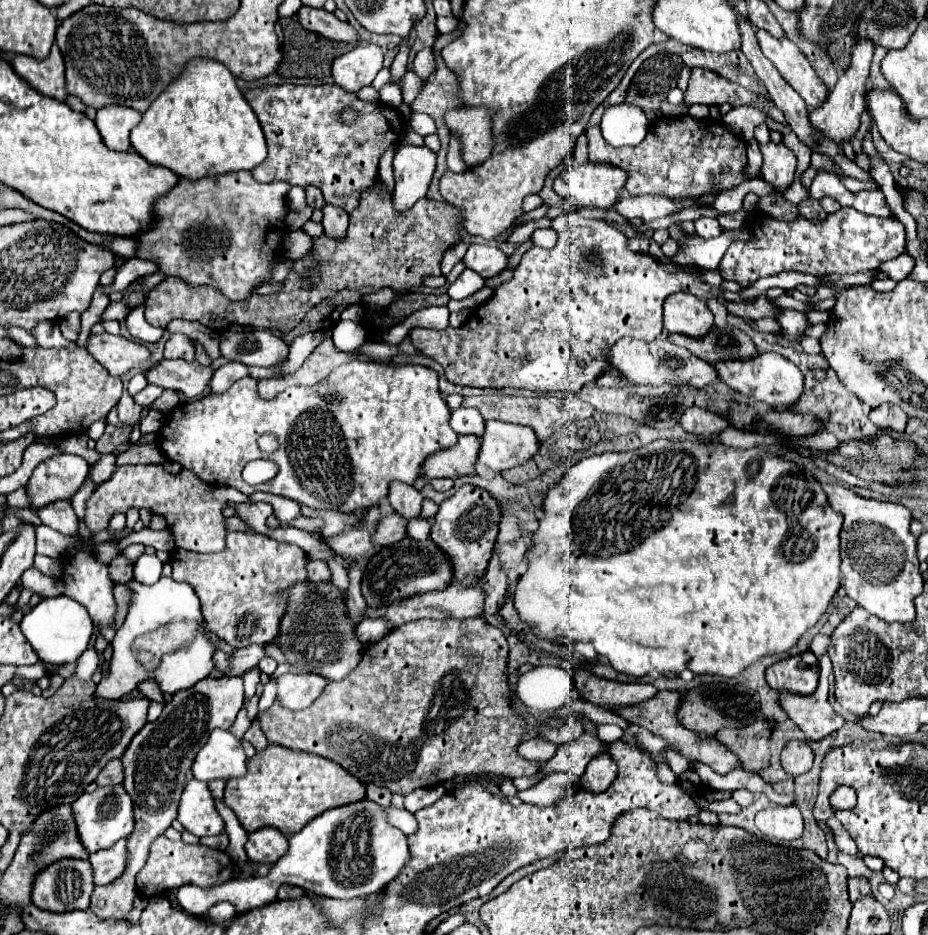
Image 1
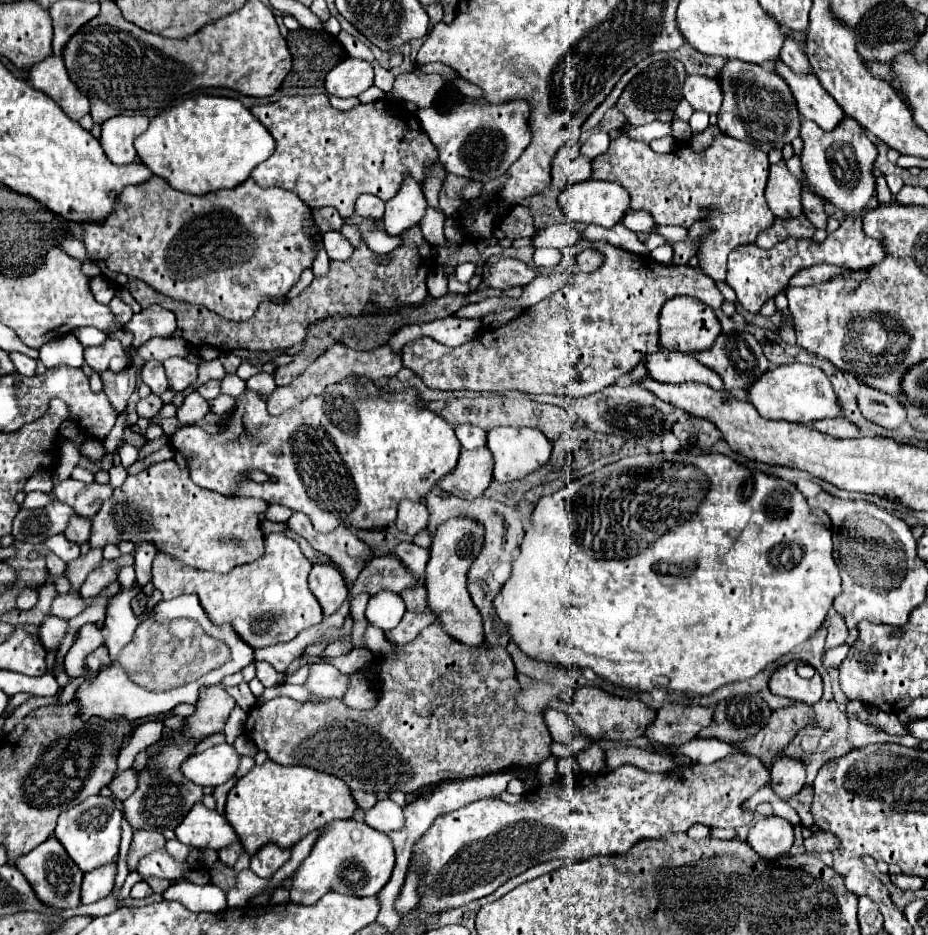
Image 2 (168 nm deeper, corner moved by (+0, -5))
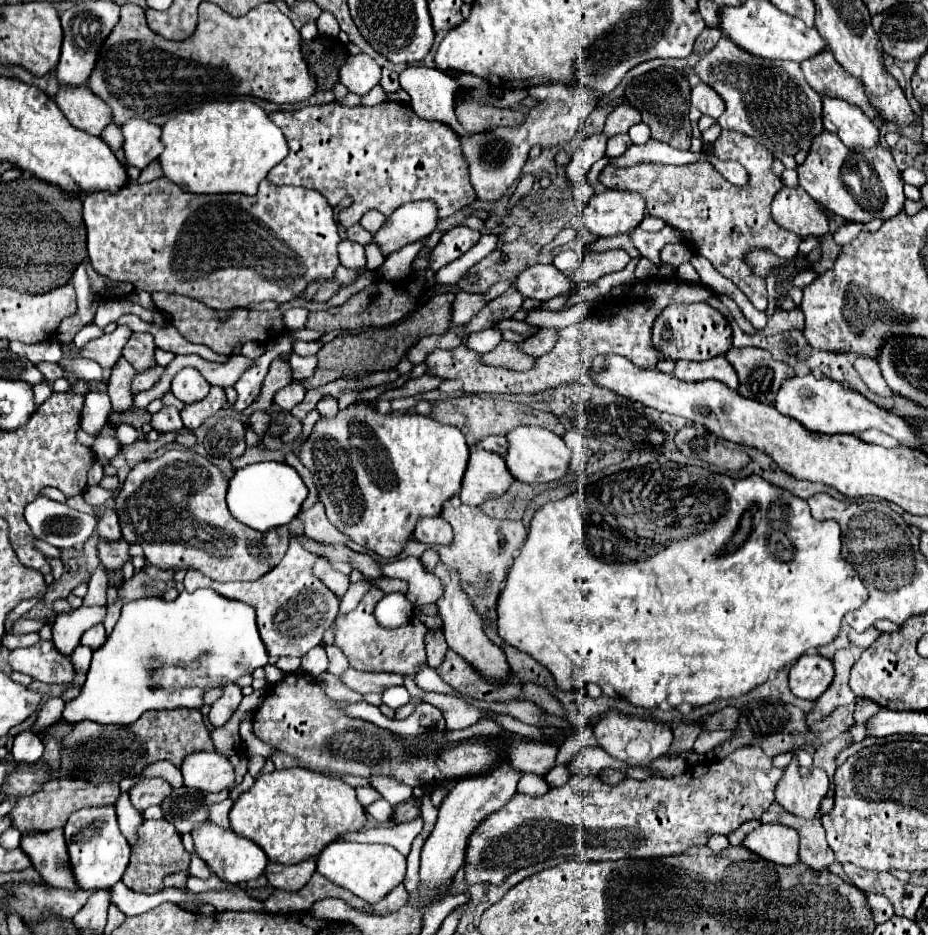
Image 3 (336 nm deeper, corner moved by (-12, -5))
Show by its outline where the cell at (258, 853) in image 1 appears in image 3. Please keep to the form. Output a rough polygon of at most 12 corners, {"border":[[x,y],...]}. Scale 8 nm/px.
{"border":[[316,860],[292,866],[270,862],[266,878],[278,890],[296,892],[316,872]]}

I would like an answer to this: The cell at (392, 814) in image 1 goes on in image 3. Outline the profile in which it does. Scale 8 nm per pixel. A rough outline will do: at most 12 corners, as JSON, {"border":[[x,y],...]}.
{"border":[[384,798],[366,806],[378,822],[392,818],[392,804]]}

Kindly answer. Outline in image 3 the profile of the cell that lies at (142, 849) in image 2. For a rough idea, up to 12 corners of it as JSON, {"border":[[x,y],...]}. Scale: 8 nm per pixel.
{"border":[[166,820],[136,828],[122,882],[160,892],[168,874],[188,870],[190,854]]}

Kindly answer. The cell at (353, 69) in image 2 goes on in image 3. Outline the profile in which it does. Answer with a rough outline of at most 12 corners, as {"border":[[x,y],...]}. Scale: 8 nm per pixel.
{"border":[[356,54],[340,68],[340,82],[368,94],[380,82],[380,66]]}

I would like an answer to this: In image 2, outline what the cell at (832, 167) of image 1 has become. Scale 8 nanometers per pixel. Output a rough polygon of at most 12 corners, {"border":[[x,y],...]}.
{"border":[[850,116],[830,132],[802,120],[808,188],[864,210],[878,154]]}

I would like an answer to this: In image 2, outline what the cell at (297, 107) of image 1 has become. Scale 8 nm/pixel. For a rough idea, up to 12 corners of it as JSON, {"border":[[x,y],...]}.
{"border":[[282,96],[250,112],[276,140],[252,170],[354,216],[424,180],[434,144],[396,100]]}

